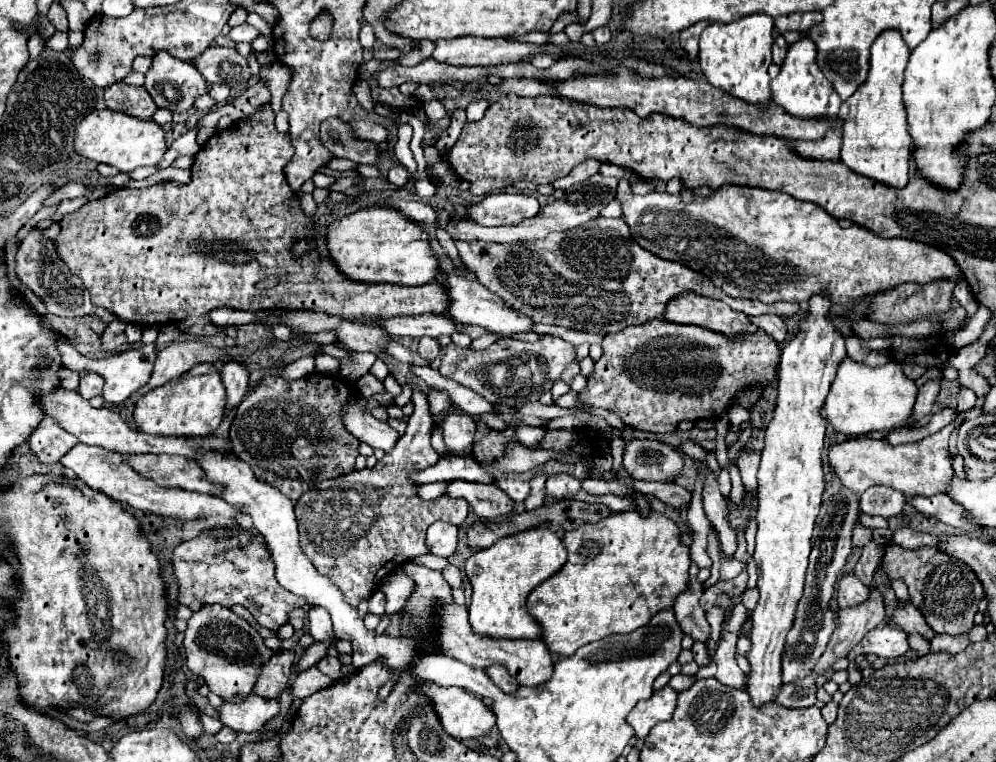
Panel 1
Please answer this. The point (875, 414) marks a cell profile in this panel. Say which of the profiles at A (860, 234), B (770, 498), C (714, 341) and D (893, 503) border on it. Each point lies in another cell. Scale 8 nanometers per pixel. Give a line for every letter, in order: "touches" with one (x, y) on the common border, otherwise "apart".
A: apart
B: touches (828, 392)
C: apart
D: apart

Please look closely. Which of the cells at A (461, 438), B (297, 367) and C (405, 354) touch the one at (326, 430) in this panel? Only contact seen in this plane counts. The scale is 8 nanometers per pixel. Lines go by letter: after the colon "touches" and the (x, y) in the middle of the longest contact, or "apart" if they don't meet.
A: apart
B: touches (296, 378)
C: apart

